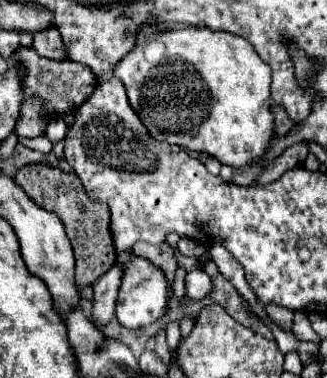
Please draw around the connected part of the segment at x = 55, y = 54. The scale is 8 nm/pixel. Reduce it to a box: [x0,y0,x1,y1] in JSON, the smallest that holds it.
[33,28,67,62]

